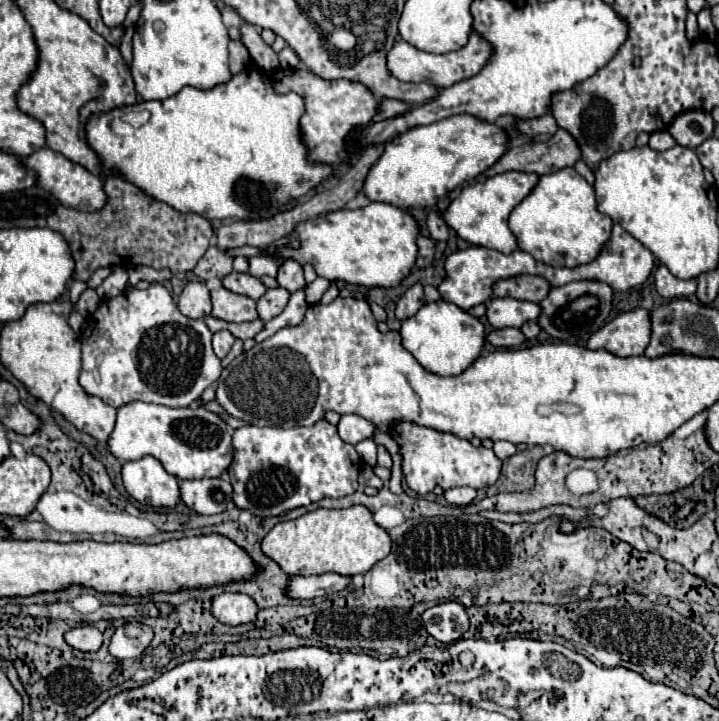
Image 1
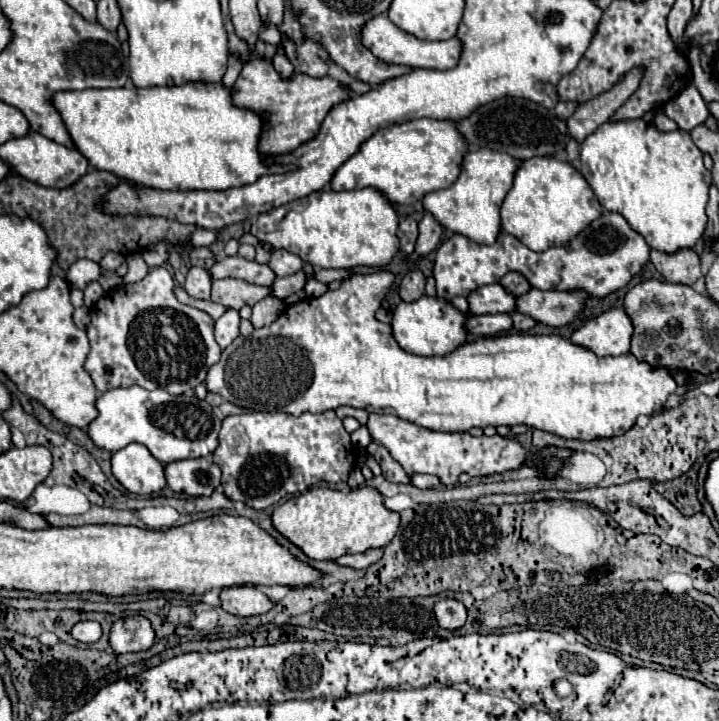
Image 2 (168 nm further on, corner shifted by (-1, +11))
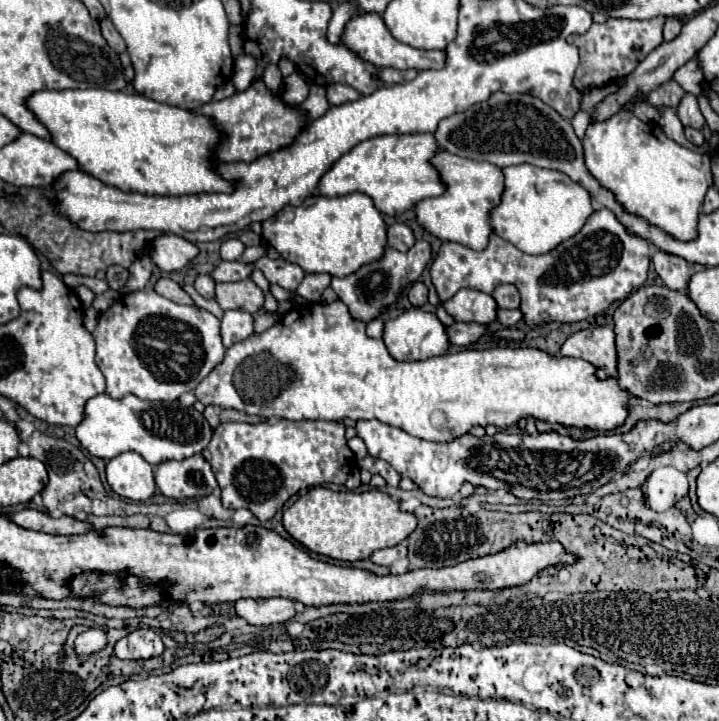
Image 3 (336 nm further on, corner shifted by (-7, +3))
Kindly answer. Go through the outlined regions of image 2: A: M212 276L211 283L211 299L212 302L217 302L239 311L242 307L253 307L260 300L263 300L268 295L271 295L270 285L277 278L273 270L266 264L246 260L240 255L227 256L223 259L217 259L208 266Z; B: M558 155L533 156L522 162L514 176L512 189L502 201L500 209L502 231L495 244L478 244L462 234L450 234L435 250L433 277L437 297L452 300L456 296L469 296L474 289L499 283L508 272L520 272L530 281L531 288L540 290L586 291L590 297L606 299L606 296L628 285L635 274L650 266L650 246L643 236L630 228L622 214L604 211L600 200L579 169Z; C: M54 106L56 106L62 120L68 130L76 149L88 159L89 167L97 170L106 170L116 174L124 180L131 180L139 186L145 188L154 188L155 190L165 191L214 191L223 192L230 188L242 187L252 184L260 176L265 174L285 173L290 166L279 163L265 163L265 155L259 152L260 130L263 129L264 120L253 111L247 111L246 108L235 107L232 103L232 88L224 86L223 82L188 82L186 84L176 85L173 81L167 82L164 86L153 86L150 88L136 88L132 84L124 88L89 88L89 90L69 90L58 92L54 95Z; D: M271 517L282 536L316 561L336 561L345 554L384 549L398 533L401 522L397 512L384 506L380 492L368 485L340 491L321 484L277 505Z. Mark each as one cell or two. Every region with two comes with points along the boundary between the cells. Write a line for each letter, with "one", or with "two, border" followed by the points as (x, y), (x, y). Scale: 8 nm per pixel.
A: two, border (213, 279), (238, 277), (251, 283), (268, 287)
B: two, border (604, 211), (566, 243), (547, 247), (543, 251), (534, 251), (513, 235), (502, 231)
C: one
D: one

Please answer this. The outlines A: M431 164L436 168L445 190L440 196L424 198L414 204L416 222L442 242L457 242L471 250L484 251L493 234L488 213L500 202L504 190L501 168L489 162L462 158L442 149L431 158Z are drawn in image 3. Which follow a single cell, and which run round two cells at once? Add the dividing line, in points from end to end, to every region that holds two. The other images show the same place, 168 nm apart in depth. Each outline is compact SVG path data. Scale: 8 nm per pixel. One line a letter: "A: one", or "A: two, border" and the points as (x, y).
A: one

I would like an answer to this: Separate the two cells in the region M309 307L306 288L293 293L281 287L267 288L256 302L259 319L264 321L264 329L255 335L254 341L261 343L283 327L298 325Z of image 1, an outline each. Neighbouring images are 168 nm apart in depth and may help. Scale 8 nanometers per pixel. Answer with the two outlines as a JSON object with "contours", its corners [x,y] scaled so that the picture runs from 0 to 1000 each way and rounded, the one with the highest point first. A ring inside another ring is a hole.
{"contours":[[[[391,398],[371,399],[371,404],[356,419],[357,433],[363,445],[377,445],[391,436],[402,419],[405,406]]],[[[426,399],[405,406],[396,430],[385,440],[380,440],[377,445],[367,447],[367,456],[355,465],[353,473],[363,476],[363,473],[382,465],[394,454],[414,451],[430,426],[430,420],[426,417]]]]}

